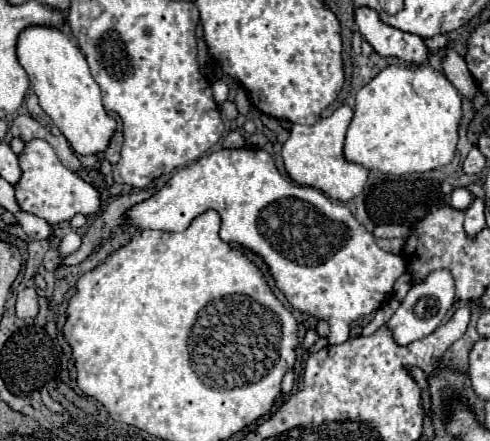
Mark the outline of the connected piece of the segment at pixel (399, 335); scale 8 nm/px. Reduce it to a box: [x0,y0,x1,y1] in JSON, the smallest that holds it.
[387,270,455,346]

